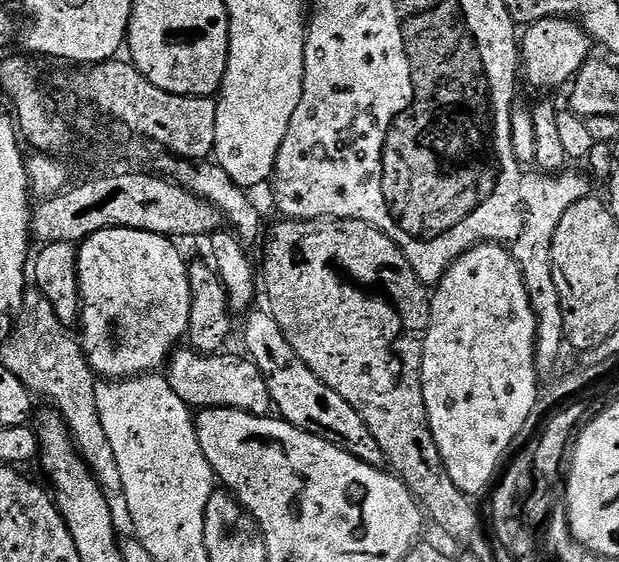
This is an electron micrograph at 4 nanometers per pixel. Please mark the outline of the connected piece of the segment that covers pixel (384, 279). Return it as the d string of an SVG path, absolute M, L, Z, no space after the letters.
M290 218L281 220L275 225L269 236L265 262L261 264L261 280L267 283L267 304L269 313L276 320L277 325L284 332L290 346L297 352L297 358L301 361L330 389L341 394L343 398L364 419L365 425L372 431L373 437L380 443L384 451L386 463L393 469L394 475L398 476L408 488L411 495L416 497L426 515L444 532L463 544L471 544L479 536L479 516L471 505L472 497L462 492L449 478L449 470L441 458L441 450L437 450L437 442L431 433L431 427L427 421L427 407L423 397L423 351L425 350L425 338L428 326L431 324L431 294L428 287L417 278L416 272L409 265L396 243L383 232L377 230L372 224L361 222L357 219L330 219L320 218L318 220L293 220Z

